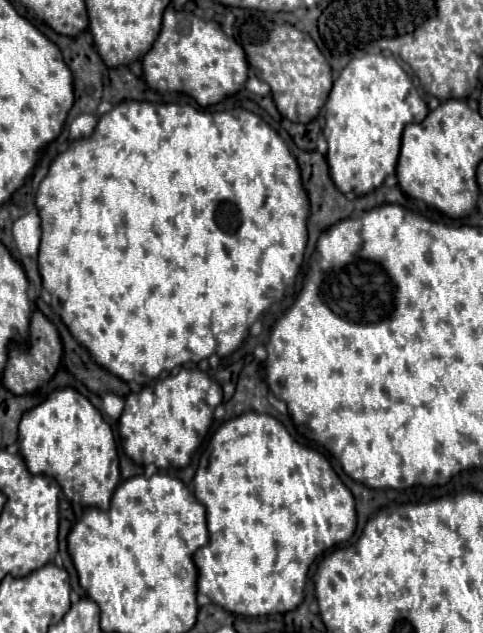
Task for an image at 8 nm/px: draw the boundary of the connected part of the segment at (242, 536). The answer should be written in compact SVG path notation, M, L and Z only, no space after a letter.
M248 411L236 419L226 421L224 425L220 425L220 429L212 435L204 455L200 457L200 465L194 477L194 495L196 499L206 507L206 517L208 517L208 533L210 533L210 543L208 547L202 547L196 551L194 555L194 563L200 565L198 569L198 593L210 597L216 605L224 607L230 613L236 615L244 615L244 617L262 617L262 615L272 615L272 613L288 613L294 611L302 601L304 601L304 589L306 589L306 577L310 571L310 565L326 551L330 551L332 547L346 543L354 531L356 531L356 507L354 507L354 497L348 491L348 487L340 481L340 477L334 473L334 469L330 467L328 459L310 447L300 445L288 431L286 427L266 415L266 413L256 413L256 411Z

